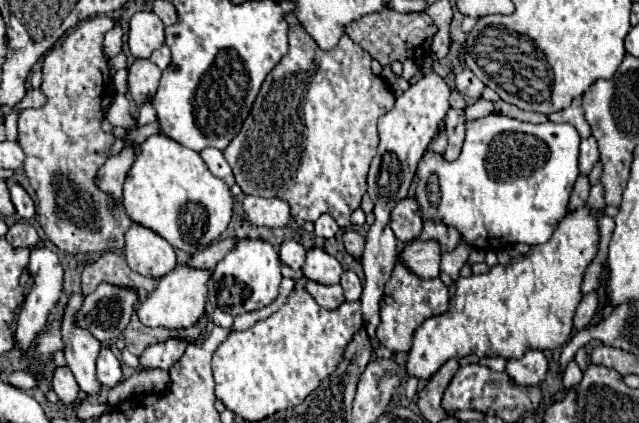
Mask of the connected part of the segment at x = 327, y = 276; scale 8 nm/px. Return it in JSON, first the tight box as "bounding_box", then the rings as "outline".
{"bounding_box":[303,248,341,284],"outline":[[[311,248],[307,252],[307,260],[303,264],[303,274],[309,280],[315,280],[319,284],[337,284],[341,278],[341,264],[335,256],[327,254],[321,248]]]}

